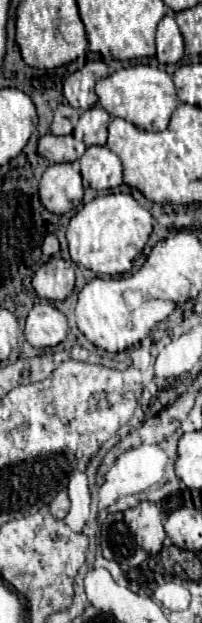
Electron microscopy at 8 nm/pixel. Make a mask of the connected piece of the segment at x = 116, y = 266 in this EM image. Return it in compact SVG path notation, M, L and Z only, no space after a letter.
M106 194L100 198L94 198L92 202L84 204L84 208L80 212L76 212L76 216L72 216L68 230L66 230L66 238L68 238L68 248L72 262L78 266L84 266L88 270L92 270L94 274L124 274L132 268L134 258L144 250L150 234L152 234L152 214L142 208L130 194Z

